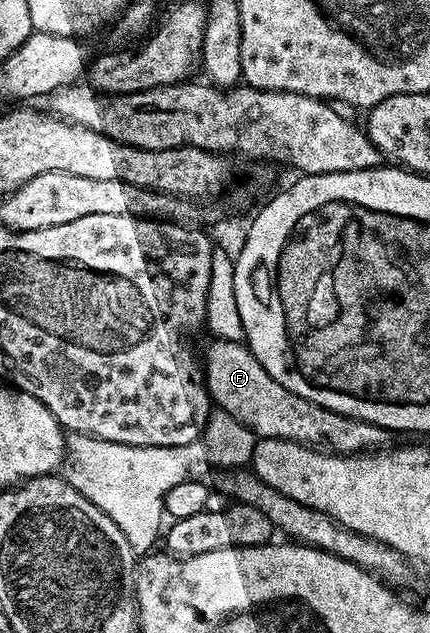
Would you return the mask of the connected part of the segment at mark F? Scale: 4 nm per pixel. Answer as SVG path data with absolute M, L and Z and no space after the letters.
M238 340L211 341L208 348L208 361L203 361L206 373L206 387L211 403L221 412L232 415L266 440L293 440L296 444L307 444L309 448L319 448L326 452L335 452L338 456L354 456L362 452L380 450L389 443L389 429L379 428L365 420L359 420L346 414L338 414L326 406L318 406L282 386L258 362L247 343Z

